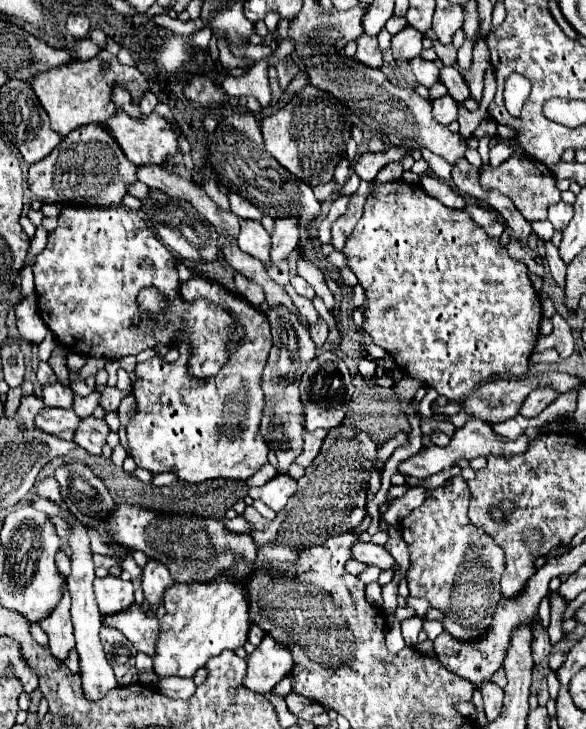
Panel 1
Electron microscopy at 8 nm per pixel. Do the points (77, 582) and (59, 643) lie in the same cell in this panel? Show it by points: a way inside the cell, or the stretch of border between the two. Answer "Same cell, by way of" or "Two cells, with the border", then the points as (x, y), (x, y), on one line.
Two cells, with the border (65, 582), (68, 584), (69, 594), (71, 597), (71, 620), (73, 623), (75, 648)

